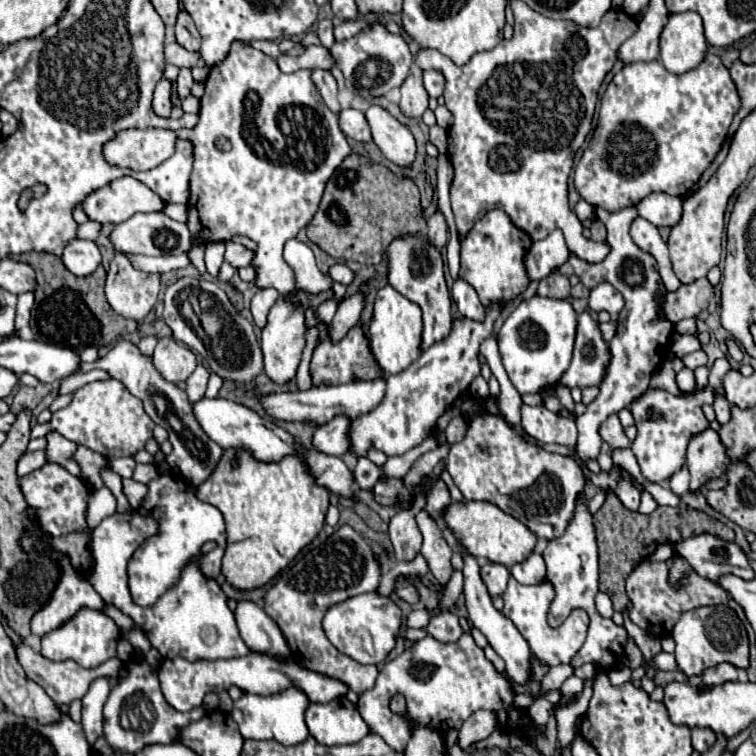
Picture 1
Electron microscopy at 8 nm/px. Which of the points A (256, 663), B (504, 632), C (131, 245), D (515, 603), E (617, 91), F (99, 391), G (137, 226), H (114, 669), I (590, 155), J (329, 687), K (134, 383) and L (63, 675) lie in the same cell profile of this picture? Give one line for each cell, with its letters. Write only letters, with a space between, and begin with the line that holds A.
A J
B
C G
D
E I
F
H L
K

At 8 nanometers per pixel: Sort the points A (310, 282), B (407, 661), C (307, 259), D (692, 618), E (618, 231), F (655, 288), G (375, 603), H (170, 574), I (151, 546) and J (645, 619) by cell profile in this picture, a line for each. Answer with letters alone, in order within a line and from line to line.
A C
B
D
E F
G
H I
J

